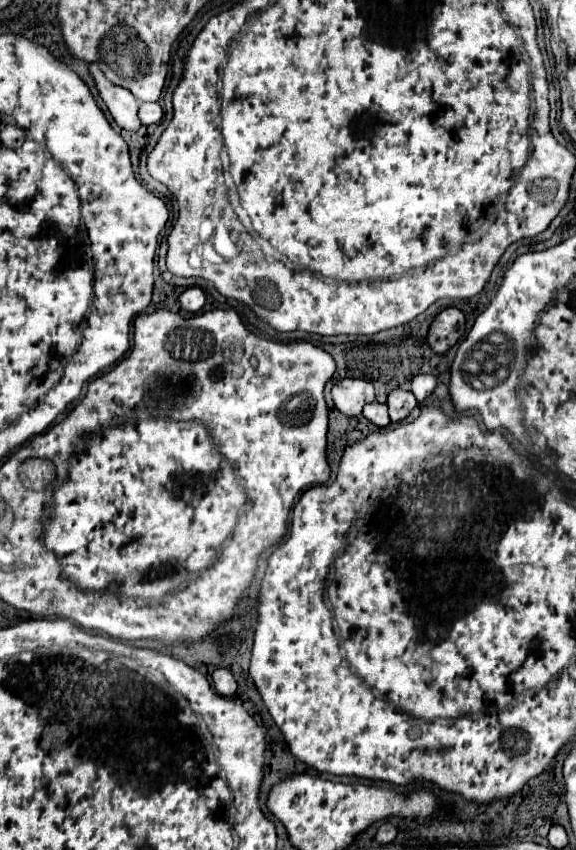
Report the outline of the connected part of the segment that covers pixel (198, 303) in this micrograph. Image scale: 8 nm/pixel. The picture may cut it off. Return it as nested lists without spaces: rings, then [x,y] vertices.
[[[189,287],[187,291],[181,293],[179,303],[181,303],[181,307],[183,307],[185,311],[197,313],[197,311],[201,311],[201,307],[205,305],[205,293],[203,293],[201,287]]]

